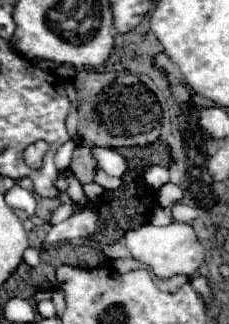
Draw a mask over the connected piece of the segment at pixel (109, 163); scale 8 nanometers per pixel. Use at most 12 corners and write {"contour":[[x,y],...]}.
{"contour":[[91,147],[97,167],[121,177],[125,159],[107,147]]}

